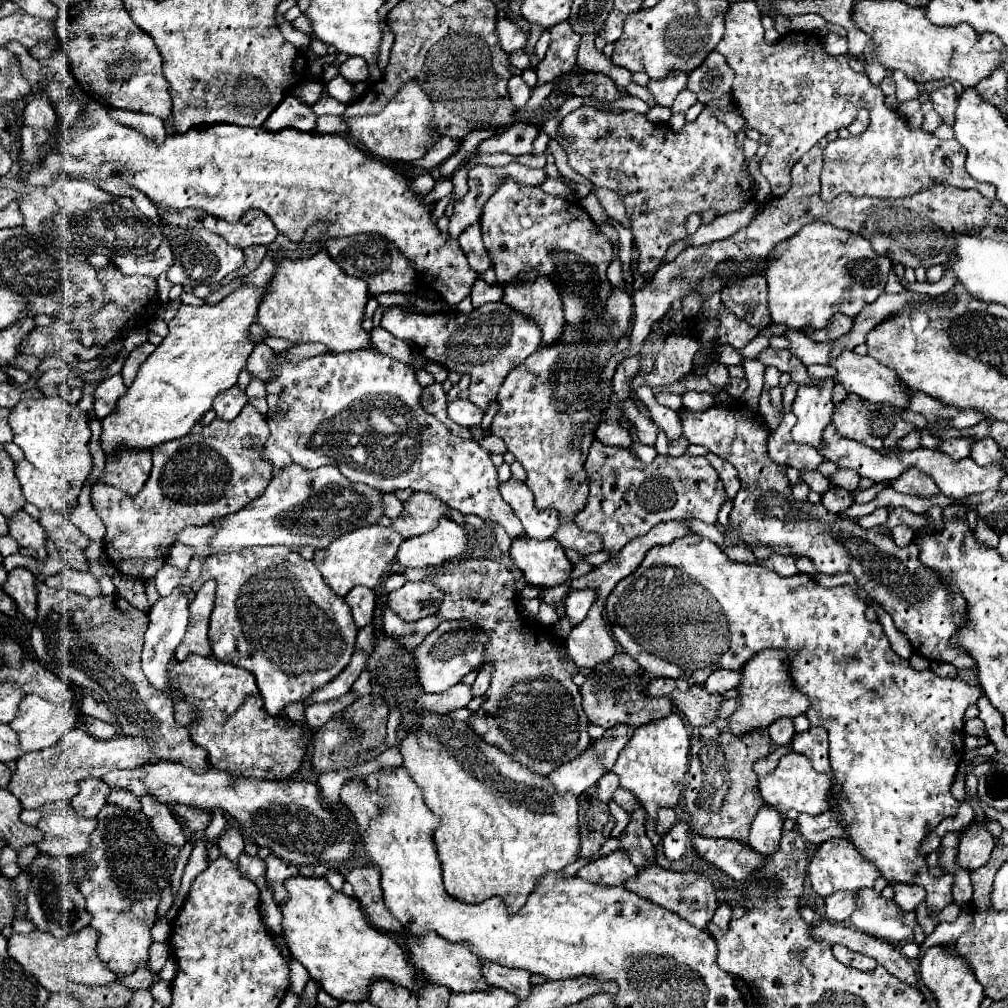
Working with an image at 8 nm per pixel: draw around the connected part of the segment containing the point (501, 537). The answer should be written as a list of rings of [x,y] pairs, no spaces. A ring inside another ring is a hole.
[[[496,526],[496,546],[498,546],[498,554],[506,560],[510,560],[510,546],[512,540],[508,538],[508,534],[502,530],[502,526]]]

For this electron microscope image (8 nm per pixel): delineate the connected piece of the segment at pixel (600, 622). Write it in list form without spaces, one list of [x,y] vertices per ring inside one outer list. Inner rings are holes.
[[[596,600],[584,620],[582,626],[580,624],[570,632],[570,638],[566,638],[566,648],[568,648],[568,656],[580,666],[580,668],[592,668],[596,664],[608,662],[610,656],[616,654],[616,642],[610,636],[604,616],[604,600]],[[586,632],[590,632],[592,636],[586,636]]]

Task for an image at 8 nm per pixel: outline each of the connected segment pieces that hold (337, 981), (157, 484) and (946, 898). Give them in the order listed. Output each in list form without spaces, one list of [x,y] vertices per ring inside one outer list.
[[[286,878],[284,888],[288,896],[278,904],[282,910],[282,936],[288,950],[292,958],[304,964],[310,978],[320,982],[322,990],[344,1002],[364,1002],[372,978],[388,978],[416,992],[416,972],[398,942],[364,920],[356,898],[332,886],[316,886],[316,882],[326,882],[326,878]]]
[[[246,404],[238,414],[238,418],[232,422],[216,418],[212,424],[204,426],[198,434],[188,434],[186,438],[178,438],[178,442],[162,442],[158,450],[152,450],[154,466],[150,478],[136,496],[128,496],[122,490],[102,482],[94,484],[92,506],[106,524],[104,550],[110,564],[124,576],[150,580],[162,568],[166,560],[164,554],[176,542],[178,532],[182,528],[210,524],[212,518],[238,512],[242,506],[258,498],[272,478],[272,466],[262,458],[262,444],[266,442],[268,436],[270,430],[266,426],[266,418],[252,404]]]
[[[690,534],[688,538],[678,538],[672,544],[654,546],[646,554],[646,558],[638,566],[638,570],[634,574],[626,576],[620,584],[616,584],[616,588],[612,590],[612,594],[606,600],[606,618],[612,626],[612,634],[620,642],[622,650],[640,664],[640,674],[642,674],[642,684],[644,686],[654,678],[684,678],[692,686],[704,686],[706,678],[712,672],[716,672],[716,670],[740,670],[744,666],[744,662],[752,654],[758,654],[760,650],[766,650],[766,648],[786,650],[790,654],[790,658],[786,658],[786,666],[790,670],[792,684],[798,690],[802,690],[810,700],[810,706],[806,710],[806,716],[808,716],[810,724],[812,726],[822,726],[822,728],[828,730],[830,764],[832,764],[832,770],[834,770],[834,776],[836,776],[836,786],[832,788],[832,796],[830,796],[832,798],[832,808],[842,814],[842,824],[848,828],[852,844],[860,850],[862,856],[866,856],[882,872],[882,876],[890,884],[892,882],[904,882],[904,884],[914,882],[914,884],[922,886],[928,892],[928,896],[926,896],[928,910],[930,910],[932,916],[936,916],[944,906],[952,904],[952,890],[950,890],[952,888],[952,876],[946,874],[946,876],[934,878],[928,872],[926,858],[918,854],[918,842],[928,832],[932,832],[944,818],[954,816],[958,812],[960,802],[956,802],[952,798],[950,786],[954,782],[958,764],[960,764],[962,754],[964,754],[964,744],[962,744],[962,740],[964,740],[964,722],[962,722],[962,716],[964,716],[968,706],[978,702],[982,692],[976,686],[962,680],[962,678],[940,678],[930,670],[916,672],[908,664],[908,660],[894,654],[886,634],[882,632],[882,626],[878,622],[868,622],[866,616],[864,616],[864,610],[866,610],[866,602],[856,596],[852,586],[822,588],[812,576],[806,576],[806,574],[794,574],[794,576],[782,578],[782,576],[778,576],[776,572],[772,572],[764,566],[730,560],[714,542],[710,542],[708,538],[698,536],[698,534]]]

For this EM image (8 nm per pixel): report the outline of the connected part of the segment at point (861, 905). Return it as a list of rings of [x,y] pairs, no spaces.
[[[872,888],[858,890],[858,910],[854,910],[850,920],[860,932],[888,942],[912,938],[912,930],[902,922],[898,904],[882,898]]]

